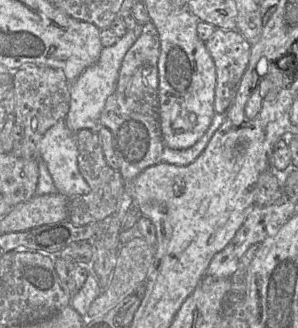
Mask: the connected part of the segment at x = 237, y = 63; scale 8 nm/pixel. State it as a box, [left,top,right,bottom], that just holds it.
[205,28,252,114]

